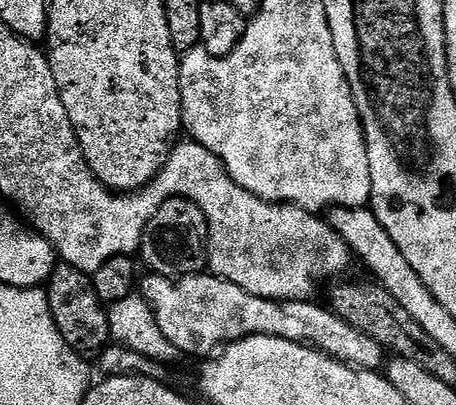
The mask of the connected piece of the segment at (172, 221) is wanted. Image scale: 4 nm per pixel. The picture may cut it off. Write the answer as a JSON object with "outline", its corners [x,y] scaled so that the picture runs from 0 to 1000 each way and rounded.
{"outline":[[[408,489],[366,494],[331,533],[314,573],[314,642],[342,681],[423,681],[443,674],[454,649],[454,531]]]}

